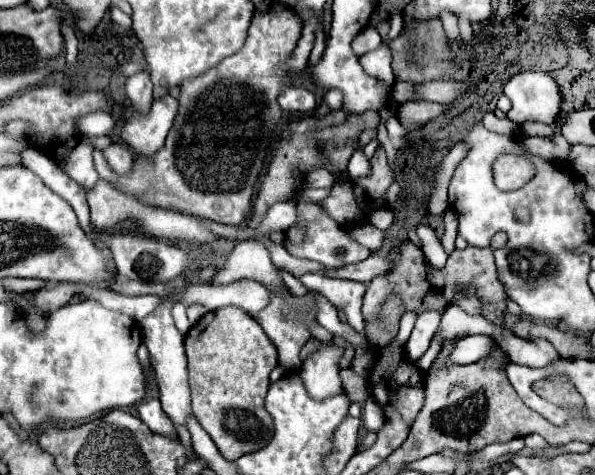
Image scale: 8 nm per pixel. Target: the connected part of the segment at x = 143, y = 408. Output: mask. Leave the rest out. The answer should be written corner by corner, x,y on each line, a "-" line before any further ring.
143,399
137,405
137,413
141,417
141,421
155,433
159,435
167,435
167,437
177,437
177,431
171,423
171,419
167,417
167,413
161,409
159,399

